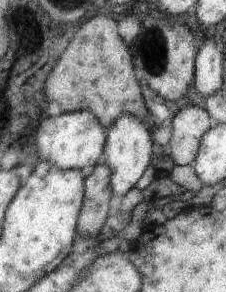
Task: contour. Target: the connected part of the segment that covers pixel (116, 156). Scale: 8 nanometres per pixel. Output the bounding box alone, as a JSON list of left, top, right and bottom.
[103,115,154,197]

